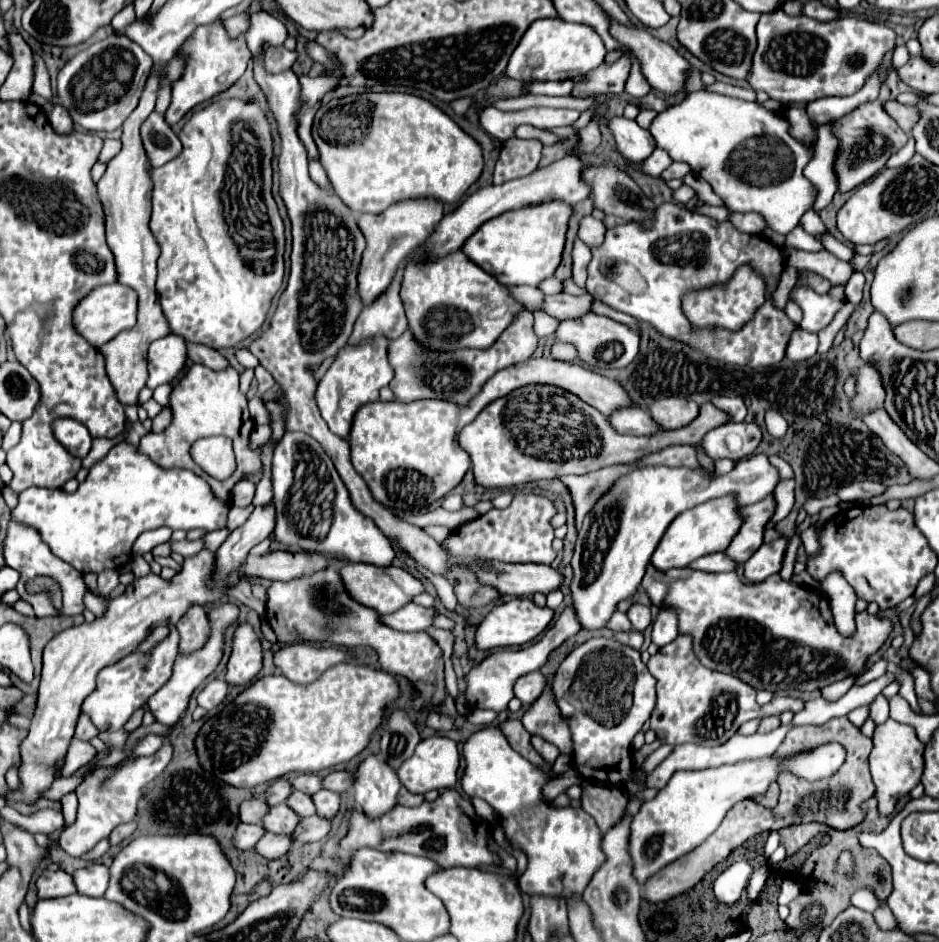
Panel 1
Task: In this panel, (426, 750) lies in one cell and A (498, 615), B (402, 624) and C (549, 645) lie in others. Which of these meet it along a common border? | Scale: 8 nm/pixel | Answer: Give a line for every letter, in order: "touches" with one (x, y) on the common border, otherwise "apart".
A: apart
B: apart
C: apart

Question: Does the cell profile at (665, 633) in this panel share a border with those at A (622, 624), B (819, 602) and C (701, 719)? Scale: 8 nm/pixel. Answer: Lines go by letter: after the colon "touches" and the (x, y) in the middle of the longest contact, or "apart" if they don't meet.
A: apart
B: touches (676, 617)
C: touches (669, 643)

